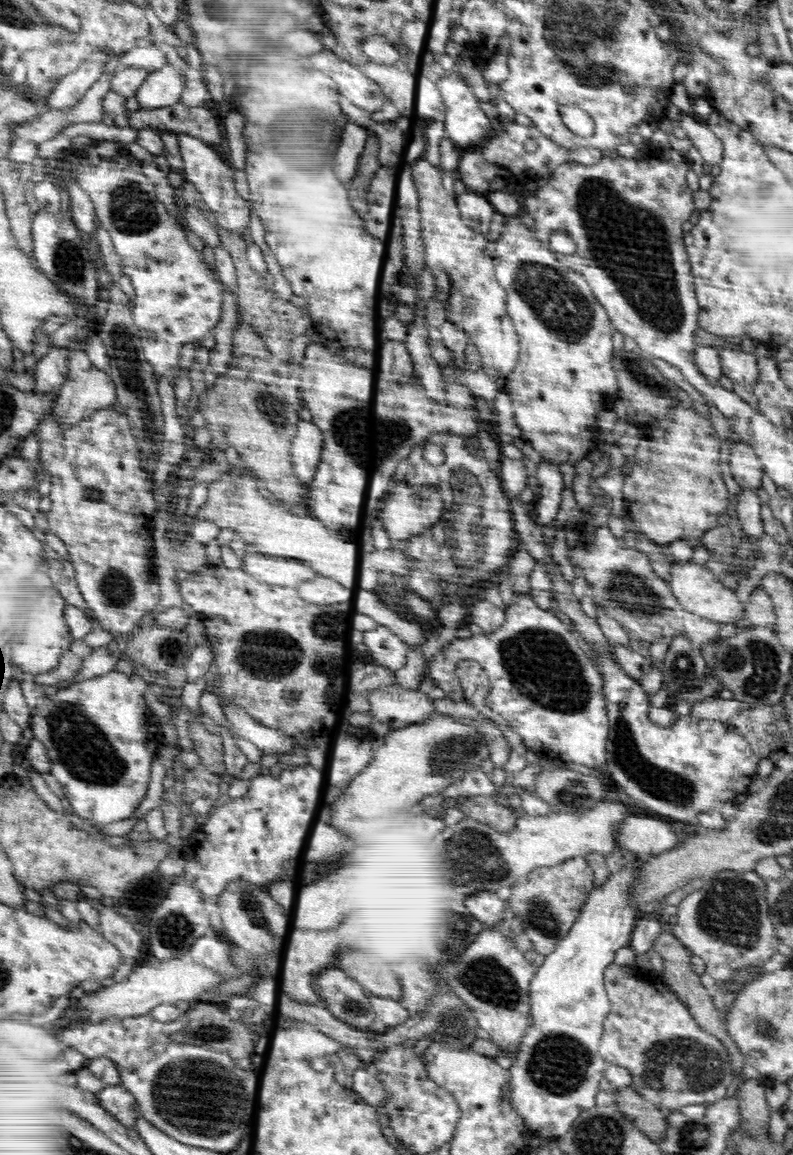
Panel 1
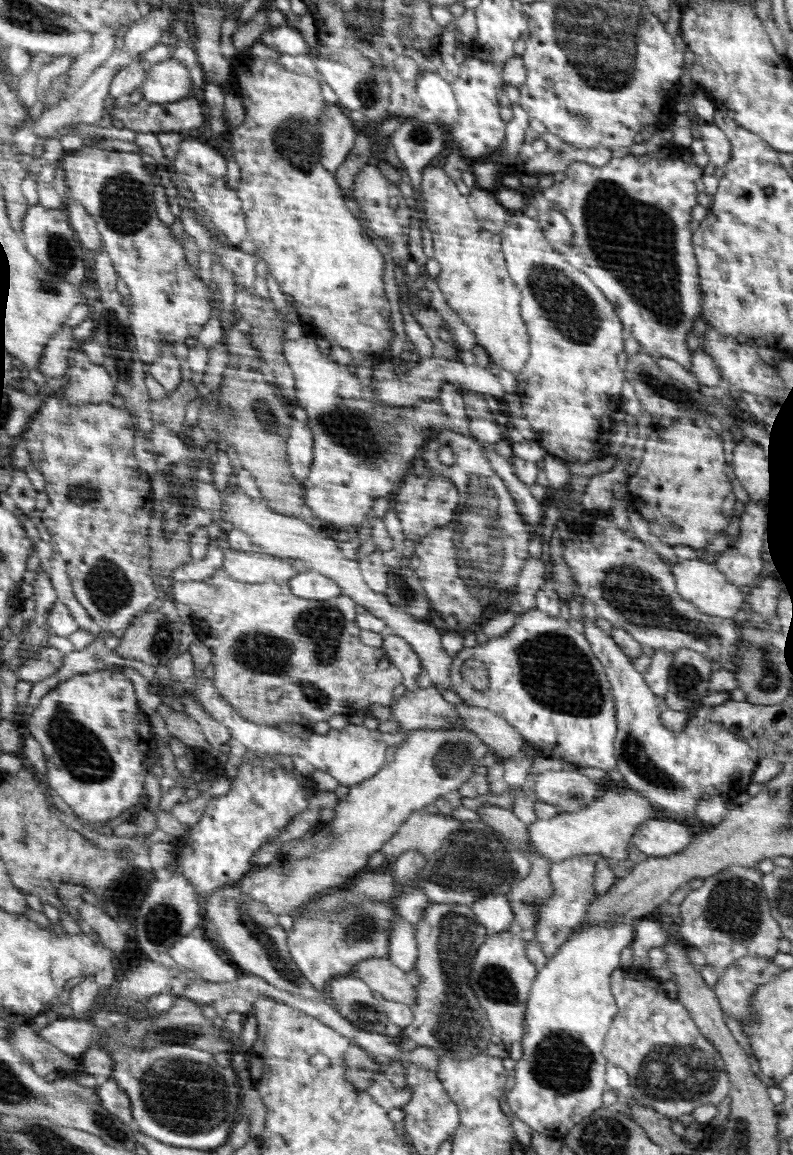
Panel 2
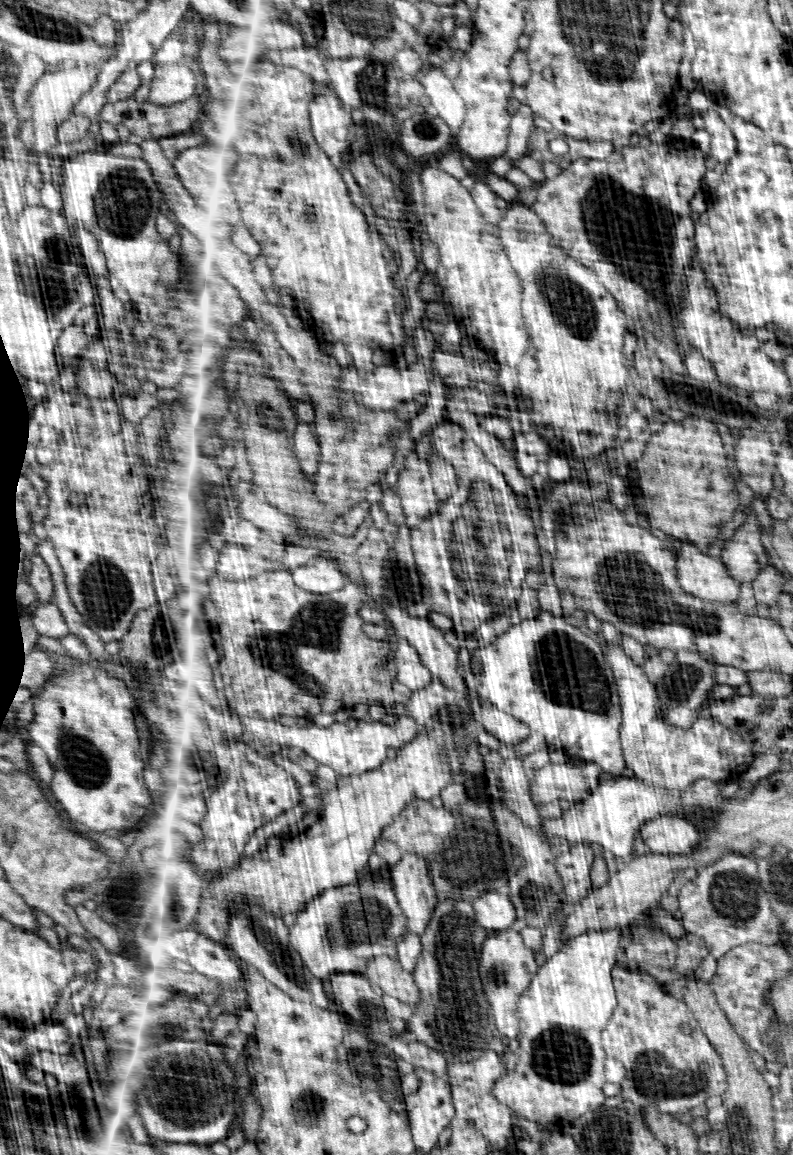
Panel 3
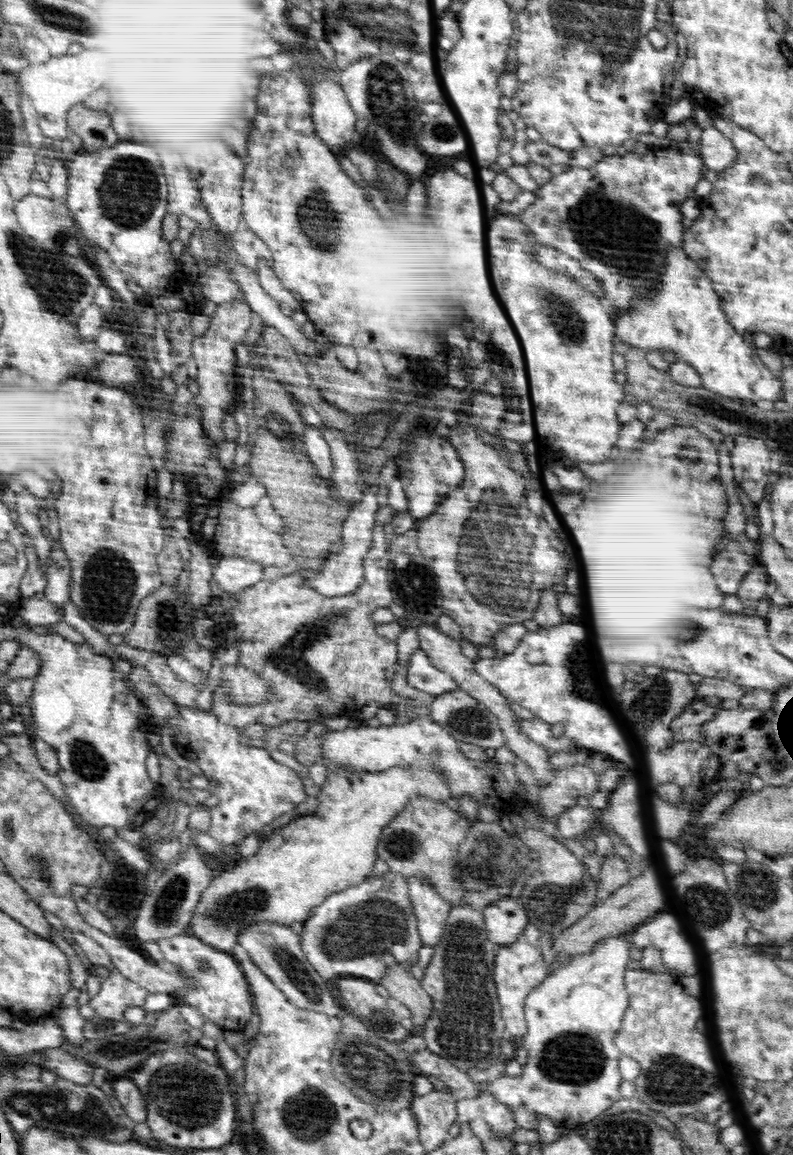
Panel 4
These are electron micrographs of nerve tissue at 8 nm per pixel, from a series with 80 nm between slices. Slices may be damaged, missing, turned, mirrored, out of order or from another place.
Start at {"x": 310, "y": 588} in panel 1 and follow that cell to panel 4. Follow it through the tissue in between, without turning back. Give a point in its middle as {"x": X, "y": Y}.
{"x": 342, "y": 574}

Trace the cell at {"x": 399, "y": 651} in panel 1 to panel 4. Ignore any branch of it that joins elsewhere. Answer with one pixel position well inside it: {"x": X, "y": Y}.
{"x": 422, "y": 676}

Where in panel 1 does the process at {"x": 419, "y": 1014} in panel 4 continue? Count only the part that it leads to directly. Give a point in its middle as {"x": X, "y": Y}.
{"x": 374, "y": 973}

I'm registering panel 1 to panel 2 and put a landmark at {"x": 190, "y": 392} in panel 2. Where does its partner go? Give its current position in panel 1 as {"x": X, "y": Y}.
{"x": 197, "y": 393}

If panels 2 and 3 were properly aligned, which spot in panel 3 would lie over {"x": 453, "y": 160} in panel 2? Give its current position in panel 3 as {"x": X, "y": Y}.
{"x": 454, "y": 154}

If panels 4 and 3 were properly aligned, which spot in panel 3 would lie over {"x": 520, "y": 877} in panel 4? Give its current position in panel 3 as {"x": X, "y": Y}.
{"x": 507, "y": 875}

